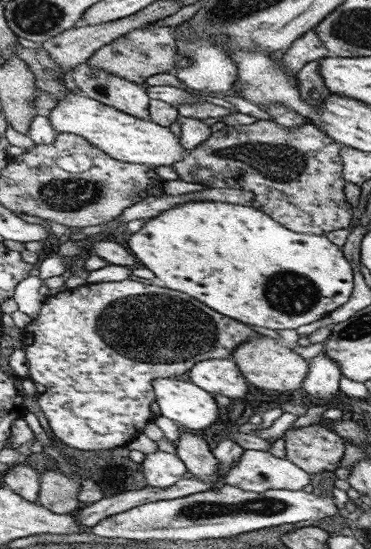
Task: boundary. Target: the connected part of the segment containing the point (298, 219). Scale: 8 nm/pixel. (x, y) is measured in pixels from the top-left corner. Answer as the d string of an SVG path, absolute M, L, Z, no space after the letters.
M256 120L252 125L244 127L226 127L202 142L198 147L185 153L185 159L173 167L182 181L192 182L192 171L198 165L210 165L217 180L212 187L224 187L222 180L234 179L234 188L252 192L252 206L263 210L270 217L281 222L296 232L309 234L327 234L335 229L346 229L352 221L352 205L346 203L344 197L344 179L342 179L342 145L334 138L322 132L318 126L306 123L298 129L286 129L272 120Z

